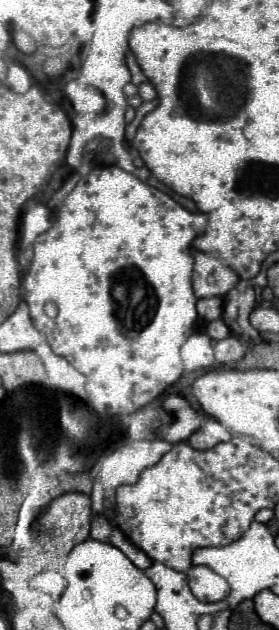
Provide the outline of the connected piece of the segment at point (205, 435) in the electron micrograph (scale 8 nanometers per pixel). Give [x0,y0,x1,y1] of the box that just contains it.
[188,418,232,450]

